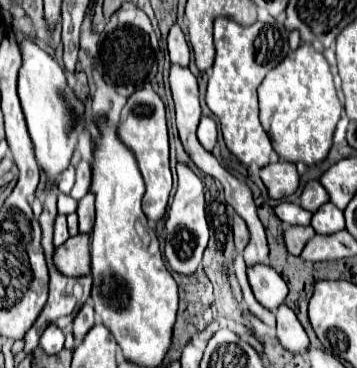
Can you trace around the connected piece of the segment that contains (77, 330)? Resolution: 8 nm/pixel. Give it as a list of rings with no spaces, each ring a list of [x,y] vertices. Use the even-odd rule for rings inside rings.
[[[88,300],[84,304],[84,308],[80,310],[80,314],[74,320],[74,338],[76,338],[76,346],[84,340],[84,336],[88,334],[88,330],[94,326],[94,308],[92,308],[92,300]]]

